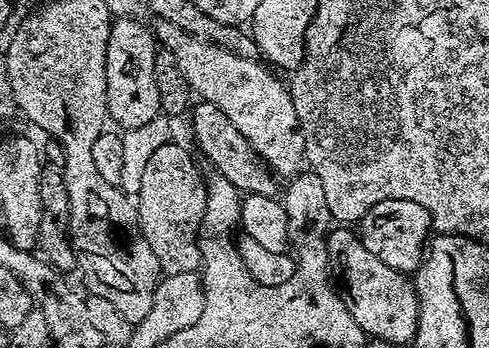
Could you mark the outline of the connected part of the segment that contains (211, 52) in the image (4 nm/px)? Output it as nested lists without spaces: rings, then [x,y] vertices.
[[[156,20],[154,24],[154,40],[174,55],[181,75],[187,80],[187,88],[196,98],[221,107],[221,111],[229,115],[233,127],[243,131],[276,166],[287,167],[285,165],[295,165],[298,161],[300,164],[304,160],[305,135],[299,126],[297,107],[293,107],[291,90],[274,77],[276,74],[266,64],[260,60],[241,59],[241,55],[233,55],[208,41],[197,41],[168,21]]]

